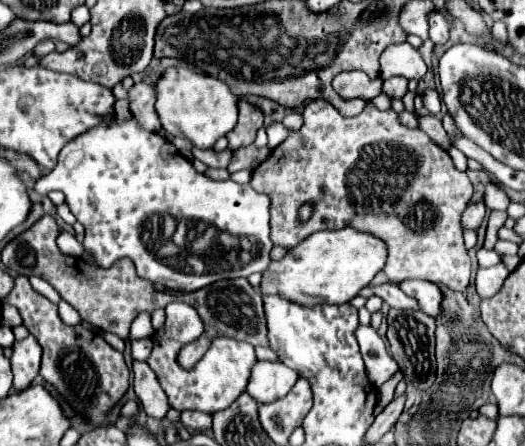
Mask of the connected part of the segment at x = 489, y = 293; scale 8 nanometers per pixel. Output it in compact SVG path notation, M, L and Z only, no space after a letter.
M499 263L491 269L479 269L477 277L475 277L475 289L477 289L479 297L487 299L487 297L493 297L495 293L499 293L507 275L509 275L509 271L505 269L503 263Z

